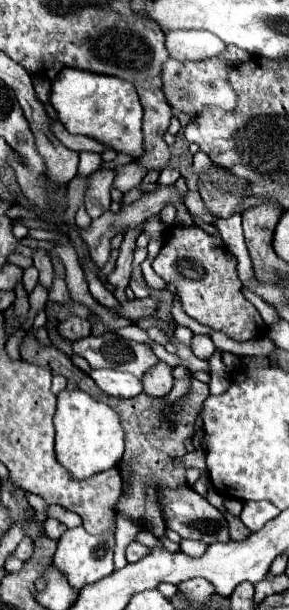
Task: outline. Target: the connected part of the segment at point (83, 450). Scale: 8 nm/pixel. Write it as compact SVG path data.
M62 391L54 415L56 459L72 473L74 479L86 479L110 467L116 467L124 455L124 431L118 413L102 401L88 397L84 391Z

